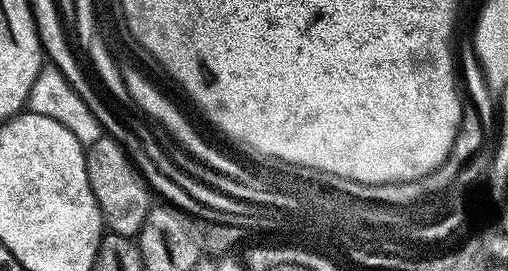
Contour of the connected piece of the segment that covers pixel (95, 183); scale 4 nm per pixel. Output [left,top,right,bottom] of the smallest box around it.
[86,134,153,238]

